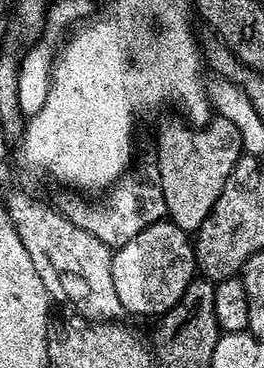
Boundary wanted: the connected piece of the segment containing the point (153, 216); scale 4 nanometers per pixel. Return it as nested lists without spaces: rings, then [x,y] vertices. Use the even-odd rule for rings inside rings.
[[[148,160],[140,167],[135,167],[136,174],[126,172],[97,202],[75,202],[72,198],[64,198],[58,202],[61,214],[71,222],[78,224],[82,232],[90,232],[90,236],[98,236],[102,244],[113,248],[126,244],[126,240],[134,240],[142,228],[150,228],[150,224],[165,221],[168,209],[166,196],[162,196],[160,173],[155,161]],[[105,197],[105,198],[104,198]]]

